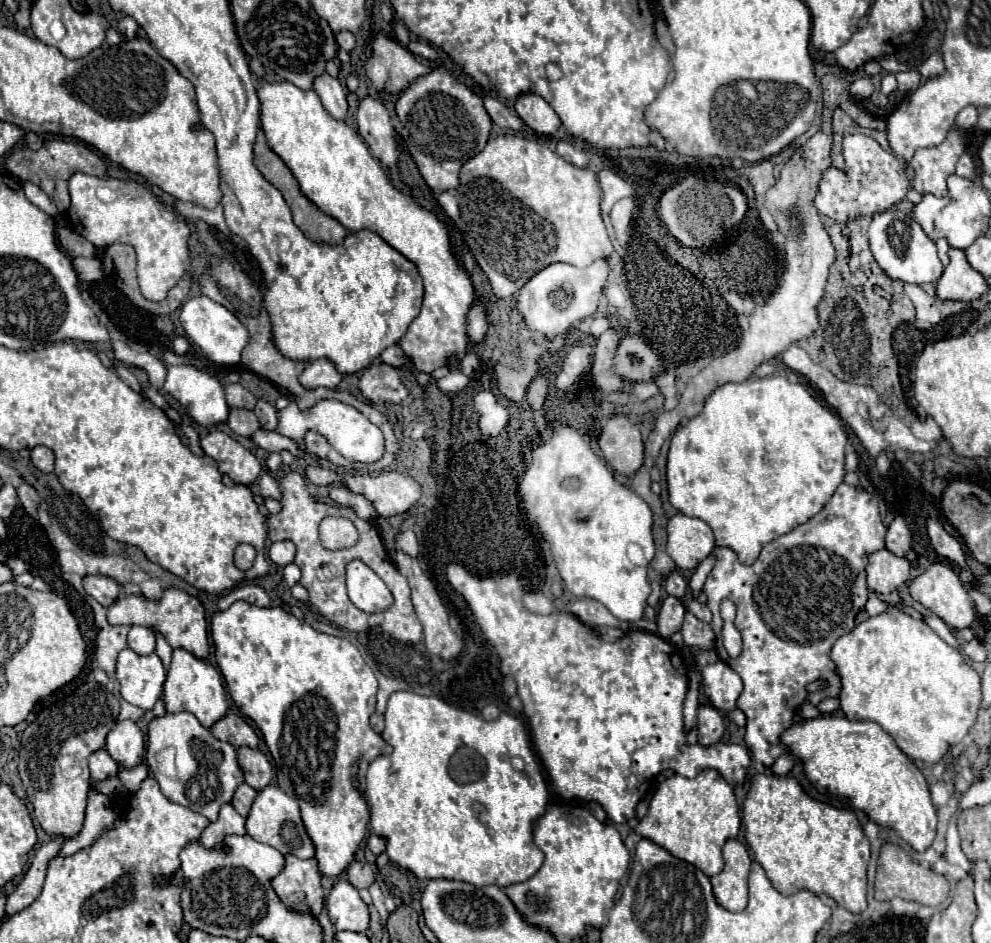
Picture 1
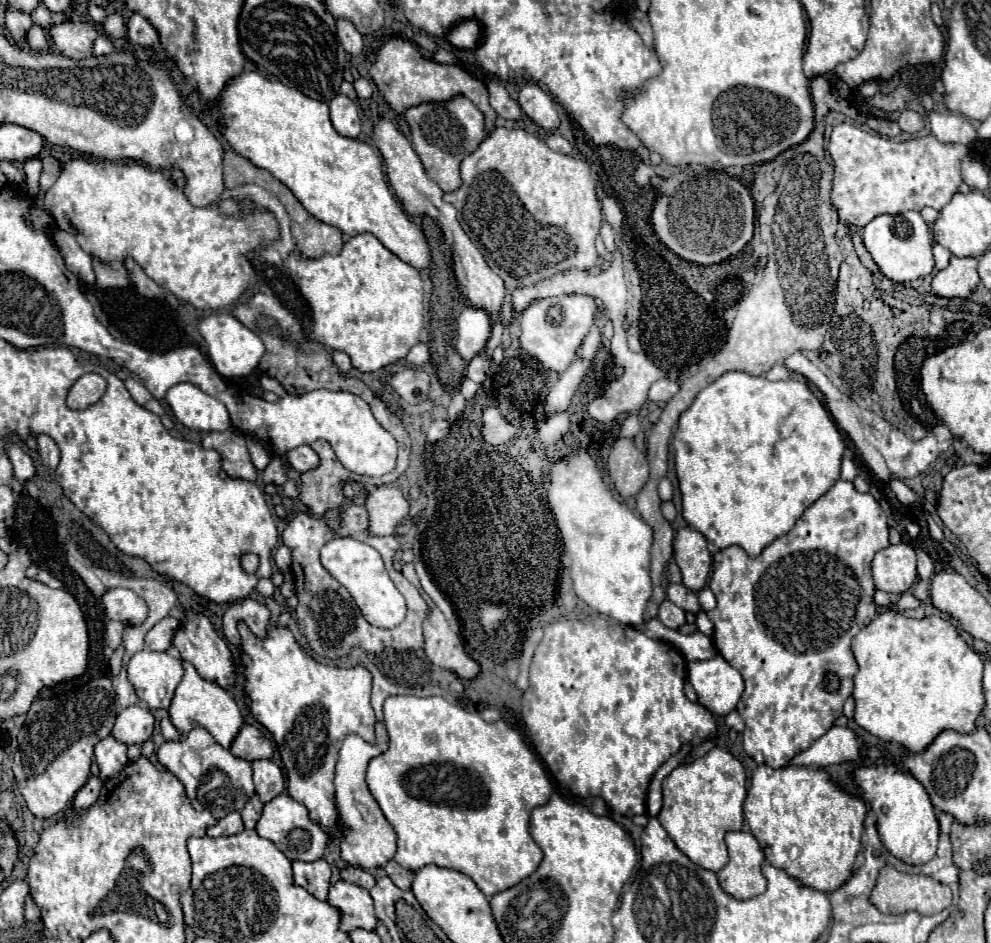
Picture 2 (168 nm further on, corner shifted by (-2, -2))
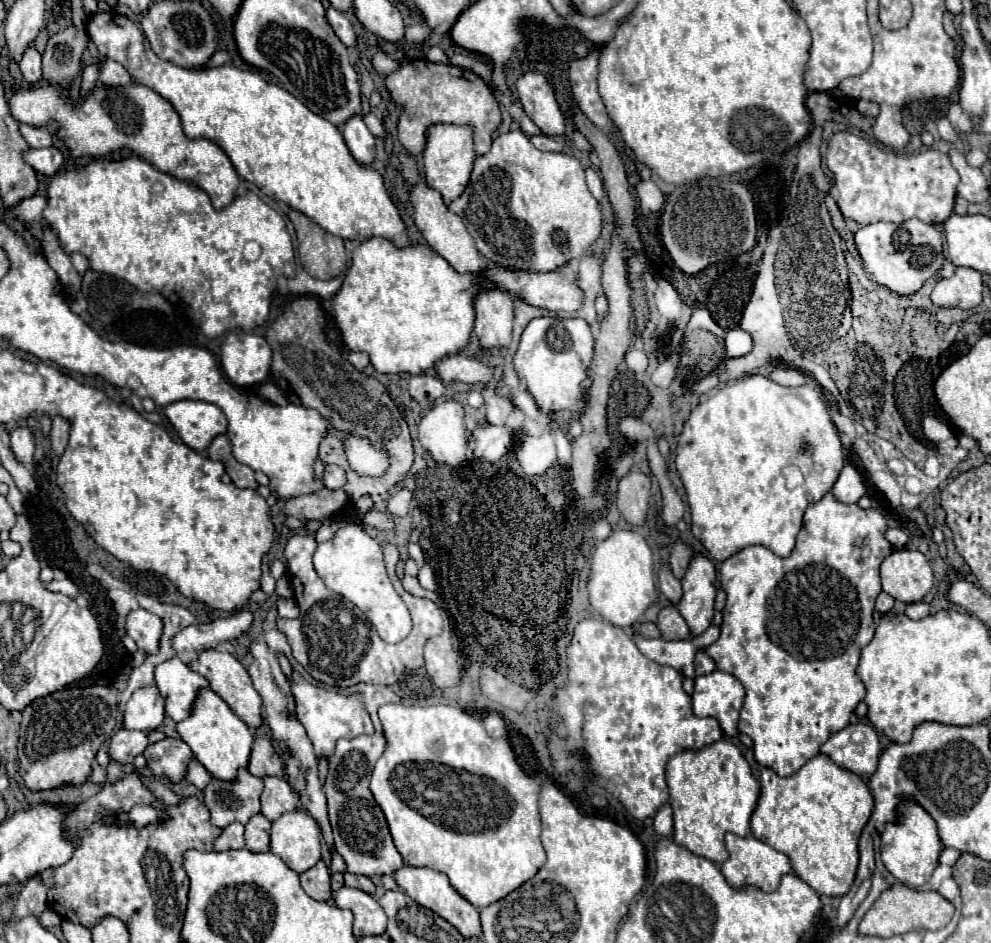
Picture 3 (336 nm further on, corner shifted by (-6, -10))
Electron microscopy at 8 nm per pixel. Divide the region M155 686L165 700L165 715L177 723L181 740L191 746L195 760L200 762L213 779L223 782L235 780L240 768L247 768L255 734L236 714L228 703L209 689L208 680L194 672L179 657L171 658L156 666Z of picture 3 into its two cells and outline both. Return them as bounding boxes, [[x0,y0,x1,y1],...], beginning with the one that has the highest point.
[[155,657,210,723],[177,688,256,782]]

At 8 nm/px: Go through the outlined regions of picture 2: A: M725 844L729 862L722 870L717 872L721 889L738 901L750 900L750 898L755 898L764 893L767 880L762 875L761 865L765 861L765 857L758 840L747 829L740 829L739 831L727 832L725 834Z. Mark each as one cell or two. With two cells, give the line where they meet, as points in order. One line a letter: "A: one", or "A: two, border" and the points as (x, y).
A: one

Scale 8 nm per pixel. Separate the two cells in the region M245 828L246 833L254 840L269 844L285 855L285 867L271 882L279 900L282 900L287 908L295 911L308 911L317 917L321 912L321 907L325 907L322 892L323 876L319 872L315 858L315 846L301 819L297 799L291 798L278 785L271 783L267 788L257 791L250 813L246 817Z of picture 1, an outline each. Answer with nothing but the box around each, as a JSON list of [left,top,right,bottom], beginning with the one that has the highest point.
[[245,783,315,859],[271,854,325,917]]

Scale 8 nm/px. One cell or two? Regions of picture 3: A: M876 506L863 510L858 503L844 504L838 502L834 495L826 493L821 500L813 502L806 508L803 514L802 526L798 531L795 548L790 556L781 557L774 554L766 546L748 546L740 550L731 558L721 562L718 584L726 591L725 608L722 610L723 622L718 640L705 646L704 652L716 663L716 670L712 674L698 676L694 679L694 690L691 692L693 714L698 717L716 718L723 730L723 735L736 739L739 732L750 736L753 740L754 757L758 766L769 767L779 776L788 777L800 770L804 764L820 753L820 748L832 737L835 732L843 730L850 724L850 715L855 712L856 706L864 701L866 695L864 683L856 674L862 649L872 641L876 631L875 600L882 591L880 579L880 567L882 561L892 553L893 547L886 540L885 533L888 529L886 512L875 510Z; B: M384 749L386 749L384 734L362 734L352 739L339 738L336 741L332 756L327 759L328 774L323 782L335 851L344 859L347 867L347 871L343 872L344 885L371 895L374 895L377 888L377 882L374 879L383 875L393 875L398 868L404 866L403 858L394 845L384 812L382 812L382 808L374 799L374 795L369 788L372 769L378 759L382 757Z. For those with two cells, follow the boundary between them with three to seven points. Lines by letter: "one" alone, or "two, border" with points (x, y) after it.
A: two, border (716, 669), (730, 673), (743, 687), (743, 702), (736, 718), (736, 728), (739, 731)
B: two, border (346, 871), (367, 875), (373, 879)

